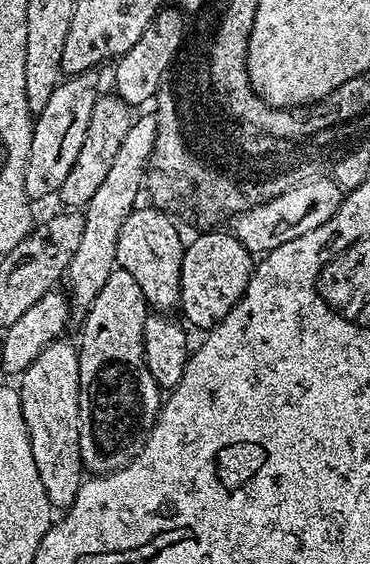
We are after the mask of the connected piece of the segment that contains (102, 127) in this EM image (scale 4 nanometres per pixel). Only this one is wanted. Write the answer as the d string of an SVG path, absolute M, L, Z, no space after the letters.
M109 93L103 98L102 95L95 97L92 120L88 120L88 132L84 132L84 144L76 156L76 164L72 164L72 172L68 172L64 184L60 184L58 189L63 207L84 208L88 204L88 200L92 200L93 194L108 177L108 171L112 169L116 155L120 153L120 143L123 142L124 135L134 122L135 115L132 113L130 105L118 97L117 93Z

